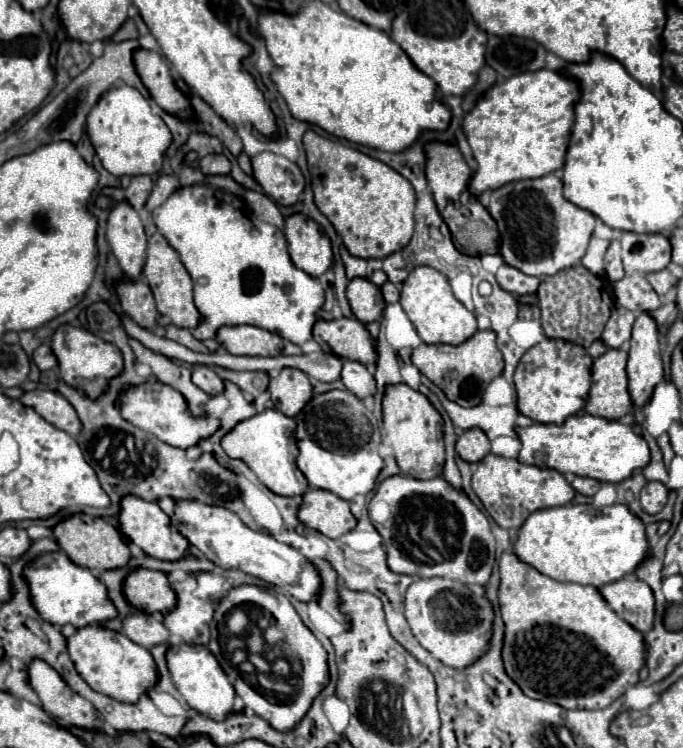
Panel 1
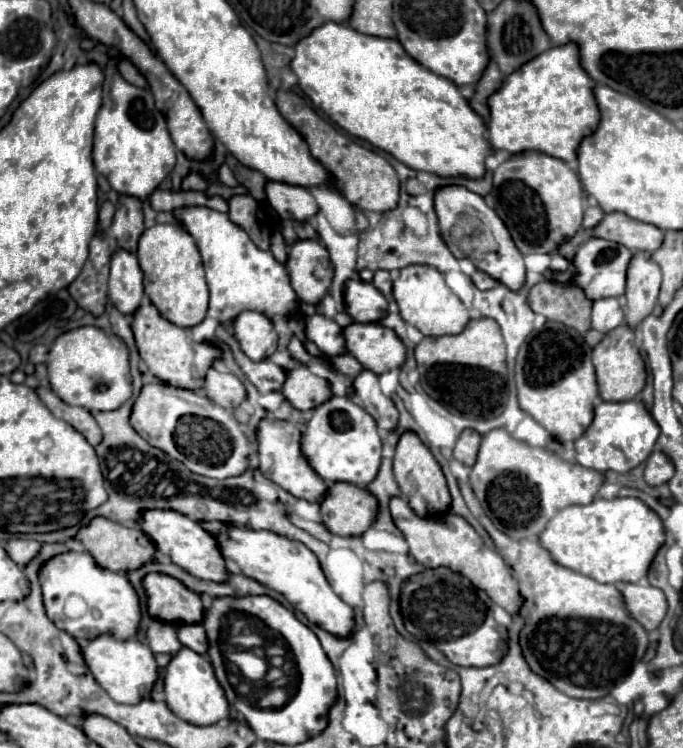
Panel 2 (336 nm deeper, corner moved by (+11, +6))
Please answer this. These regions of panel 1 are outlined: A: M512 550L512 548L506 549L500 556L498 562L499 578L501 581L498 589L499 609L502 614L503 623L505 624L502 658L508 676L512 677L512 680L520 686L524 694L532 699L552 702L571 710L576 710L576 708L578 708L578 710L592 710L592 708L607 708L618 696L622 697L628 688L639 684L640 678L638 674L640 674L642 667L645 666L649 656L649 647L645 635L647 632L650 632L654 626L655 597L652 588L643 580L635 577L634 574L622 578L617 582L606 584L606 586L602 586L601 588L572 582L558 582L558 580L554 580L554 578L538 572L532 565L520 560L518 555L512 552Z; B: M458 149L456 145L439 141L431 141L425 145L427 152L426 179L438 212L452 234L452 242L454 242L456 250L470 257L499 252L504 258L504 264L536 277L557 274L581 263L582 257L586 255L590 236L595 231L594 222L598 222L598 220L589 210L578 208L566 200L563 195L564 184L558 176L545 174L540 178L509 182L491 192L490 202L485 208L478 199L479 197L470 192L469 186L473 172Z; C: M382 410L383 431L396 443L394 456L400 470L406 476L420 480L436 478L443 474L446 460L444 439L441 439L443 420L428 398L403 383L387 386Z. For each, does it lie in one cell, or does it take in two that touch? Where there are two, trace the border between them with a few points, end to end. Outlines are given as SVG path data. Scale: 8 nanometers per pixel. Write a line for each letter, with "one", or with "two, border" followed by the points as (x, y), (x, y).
A: two, border (599, 588), (607, 605), (619, 617), (625, 619), (644, 635)
B: two, border (487, 208), (499, 232), (500, 243), (498, 251)
C: one

